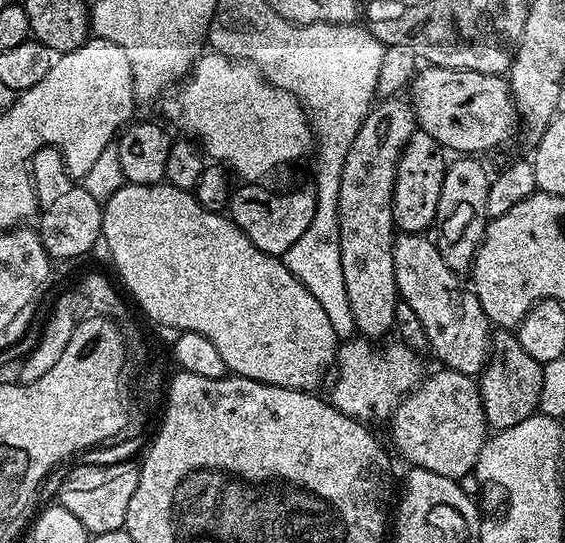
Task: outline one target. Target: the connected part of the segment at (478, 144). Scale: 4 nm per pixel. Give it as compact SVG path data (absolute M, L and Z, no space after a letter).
M427 65L419 69L410 82L408 102L412 107L417 129L434 137L443 148L455 150L453 153L458 156L482 156L485 150L494 150L497 146L504 145L513 136L514 129L519 129L520 126L509 83L505 77L497 74Z

